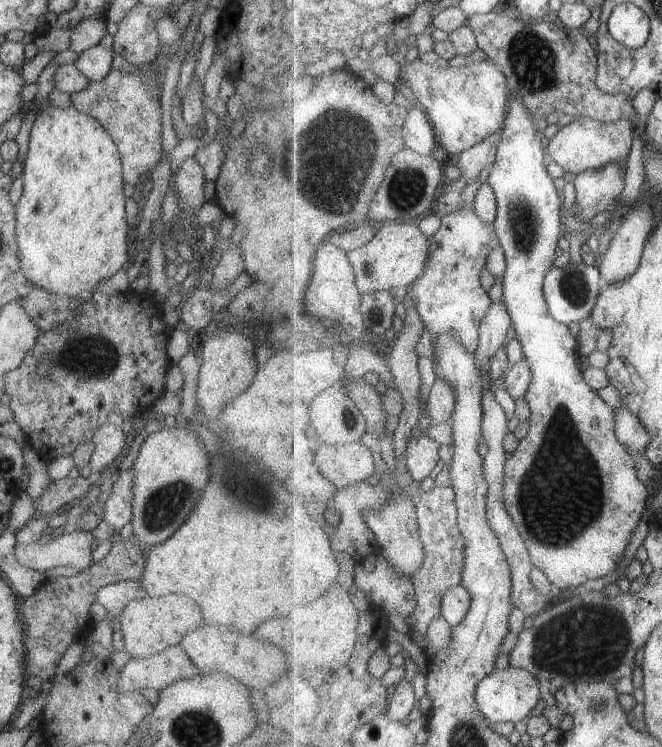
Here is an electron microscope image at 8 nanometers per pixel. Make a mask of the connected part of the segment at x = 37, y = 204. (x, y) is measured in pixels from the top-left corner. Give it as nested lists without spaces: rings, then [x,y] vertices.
[[[53,105],[37,109],[35,114],[35,123],[33,124],[29,135],[29,147],[25,164],[23,168],[23,193],[19,202],[15,204],[16,216],[18,216],[18,224],[16,224],[16,240],[19,252],[19,267],[23,275],[31,280],[36,287],[43,288],[51,293],[66,295],[69,297],[84,296],[87,297],[93,293],[93,288],[100,281],[110,278],[116,274],[122,266],[128,262],[128,220],[126,219],[123,179],[123,164],[120,158],[120,151],[116,146],[110,133],[95,119],[93,116],[80,112],[74,105],[67,108],[59,108]]]

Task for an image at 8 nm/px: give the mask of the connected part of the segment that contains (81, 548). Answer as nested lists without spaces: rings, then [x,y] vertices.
[[[74,531],[52,539],[47,545],[15,544],[15,557],[26,568],[39,571],[56,566],[72,566],[83,571],[94,563],[92,551],[97,542],[91,531]]]

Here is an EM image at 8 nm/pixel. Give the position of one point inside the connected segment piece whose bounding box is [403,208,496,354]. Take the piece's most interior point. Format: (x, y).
(451, 297)

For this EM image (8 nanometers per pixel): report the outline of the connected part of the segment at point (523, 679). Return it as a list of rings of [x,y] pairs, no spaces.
[[[511,664],[505,669],[494,671],[480,684],[477,692],[478,702],[483,713],[491,723],[510,722],[518,724],[520,720],[528,718],[534,708],[540,704],[543,698],[541,680],[528,669],[513,667]]]

